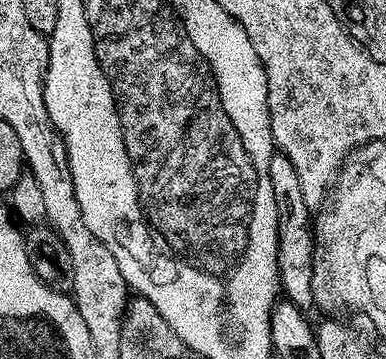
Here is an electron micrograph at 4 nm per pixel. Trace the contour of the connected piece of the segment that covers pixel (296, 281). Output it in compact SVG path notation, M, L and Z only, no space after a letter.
M276 154L268 162L268 178L272 178L272 194L276 198L278 215L278 283L280 292L298 308L310 310L315 307L312 292L314 229L312 210L304 202L304 190L300 190L300 178L292 170L292 162Z

